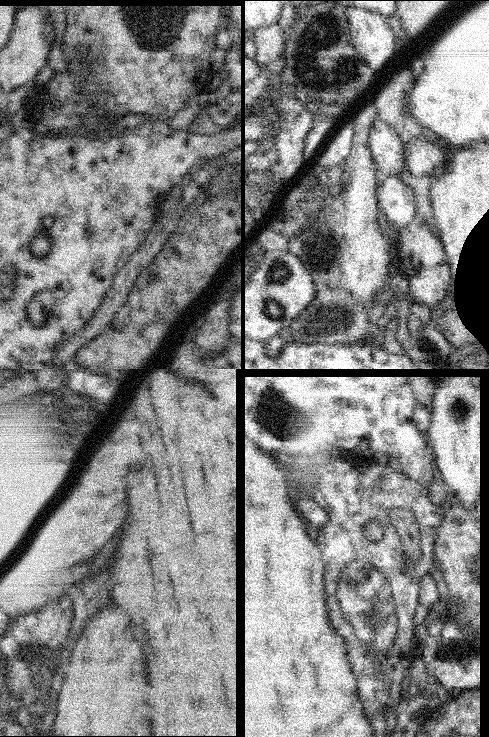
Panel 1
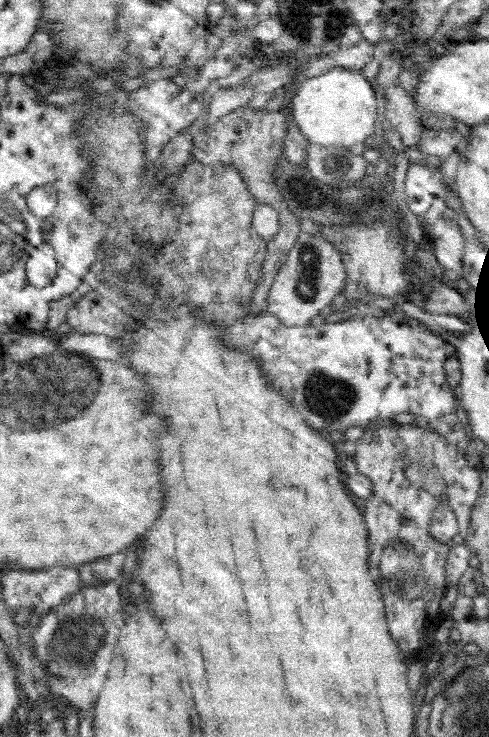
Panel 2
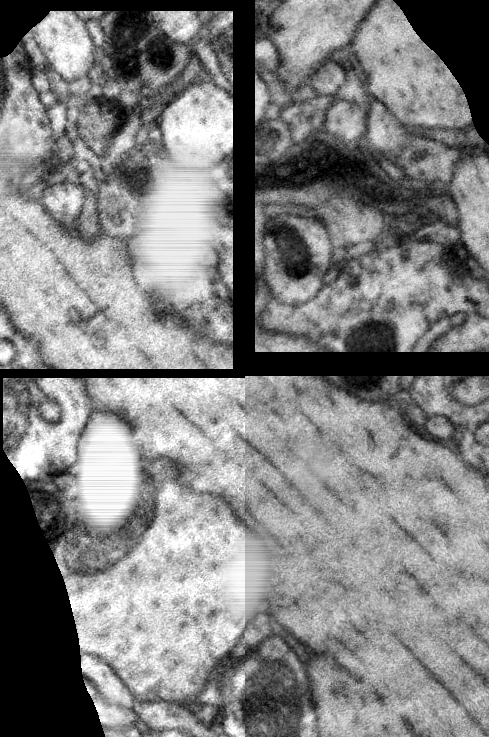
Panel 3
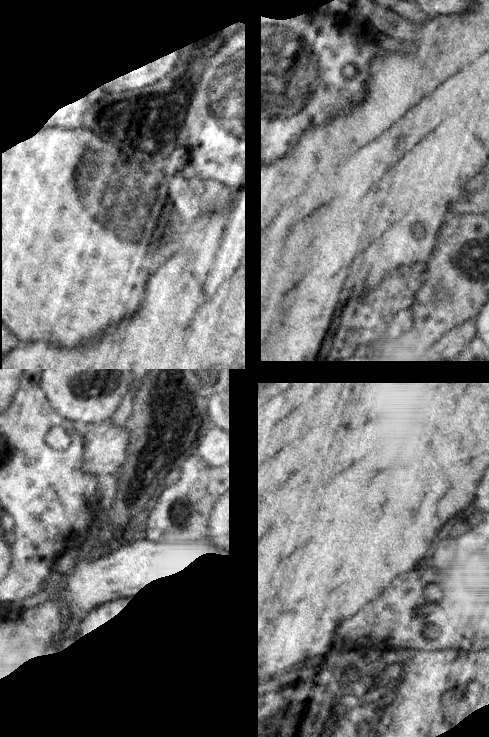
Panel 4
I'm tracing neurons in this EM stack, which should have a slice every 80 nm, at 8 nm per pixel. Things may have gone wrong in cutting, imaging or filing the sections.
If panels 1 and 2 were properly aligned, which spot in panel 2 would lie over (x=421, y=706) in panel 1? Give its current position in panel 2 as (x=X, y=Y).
(x=456, y=667)

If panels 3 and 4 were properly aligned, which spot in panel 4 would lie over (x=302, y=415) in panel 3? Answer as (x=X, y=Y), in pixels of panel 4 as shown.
(x=471, y=410)

